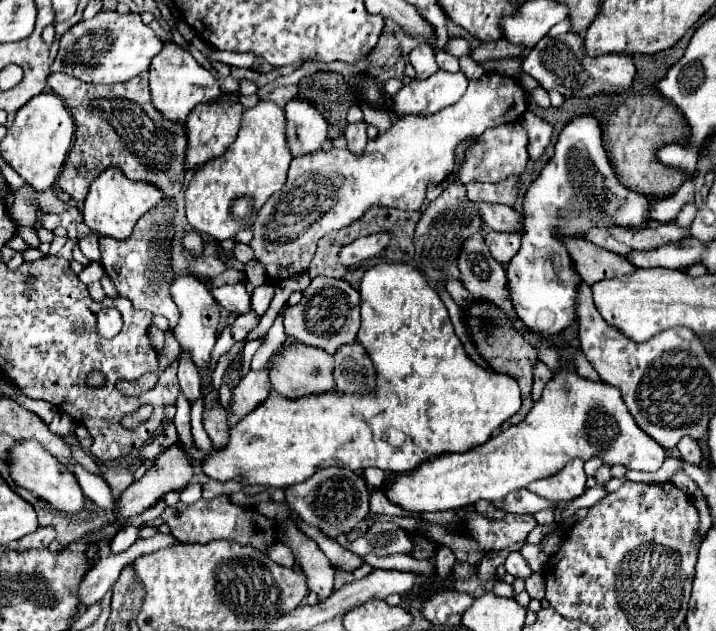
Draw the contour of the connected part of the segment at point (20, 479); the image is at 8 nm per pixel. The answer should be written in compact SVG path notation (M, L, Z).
M21 441L9 451L9 461L11 461L11 475L17 485L29 489L33 495L45 499L51 503L55 509L63 513L79 513L85 509L85 495L83 489L79 487L75 475L67 471L63 463L59 463L51 453L47 453L37 441Z

